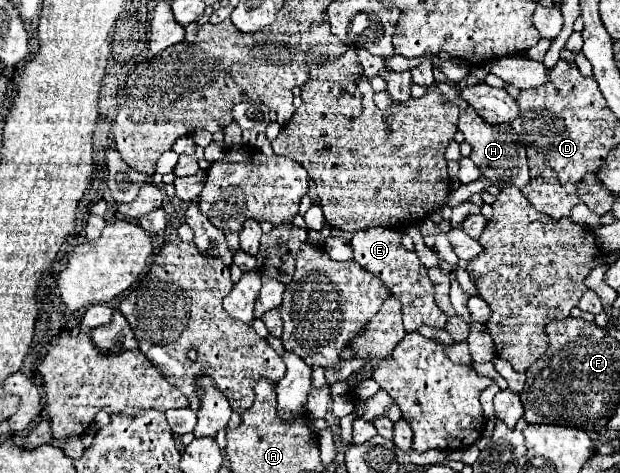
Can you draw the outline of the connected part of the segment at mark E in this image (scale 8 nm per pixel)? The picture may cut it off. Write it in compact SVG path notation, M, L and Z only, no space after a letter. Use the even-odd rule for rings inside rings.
M366 228L352 236L350 240L354 248L354 260L368 272L376 274L386 282L386 288L390 288L392 296L400 298L402 302L402 318L406 332L416 332L420 326L432 326L432 328L444 328L446 314L436 306L434 302L434 286L428 278L428 270L420 264L416 252L408 252L402 246L402 238L396 230L390 228Z

